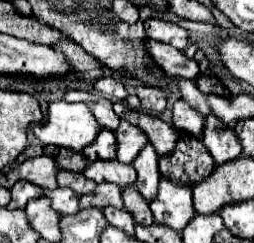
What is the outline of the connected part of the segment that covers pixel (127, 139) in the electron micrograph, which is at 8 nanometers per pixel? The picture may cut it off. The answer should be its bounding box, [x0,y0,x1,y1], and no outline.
[114,119,146,163]

